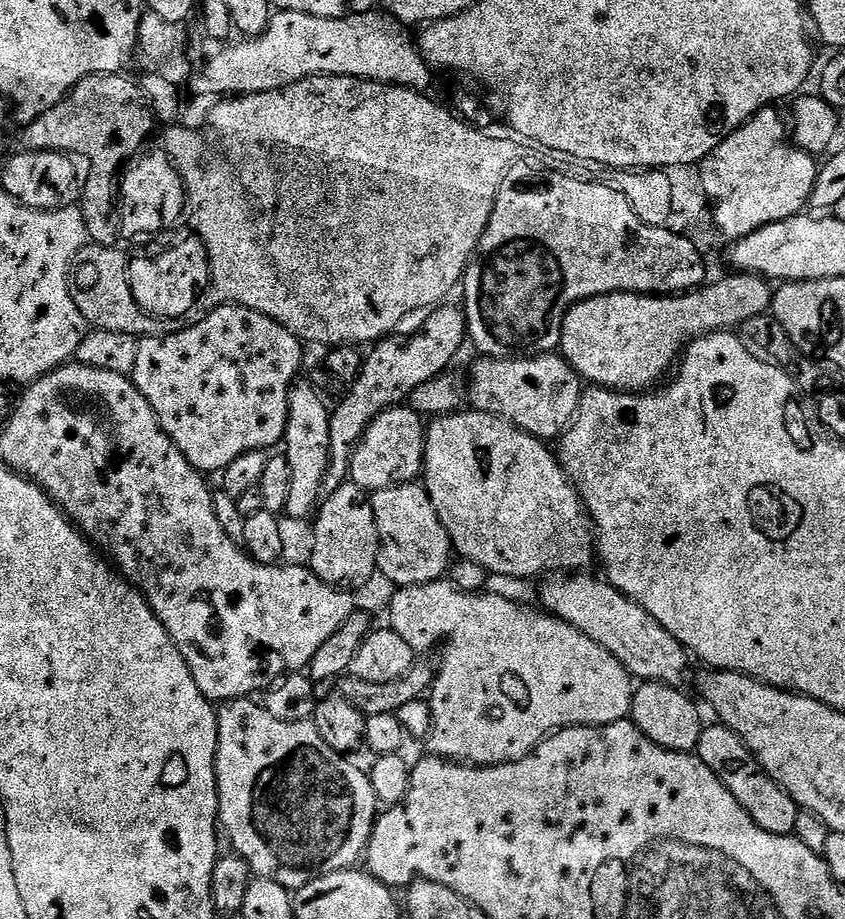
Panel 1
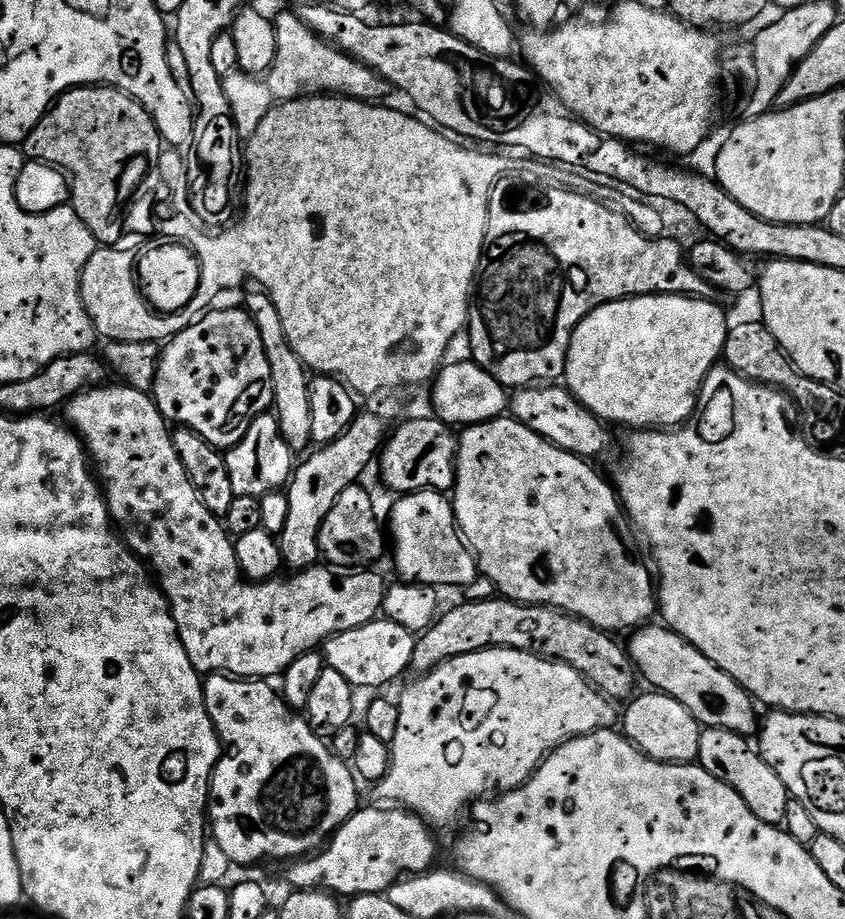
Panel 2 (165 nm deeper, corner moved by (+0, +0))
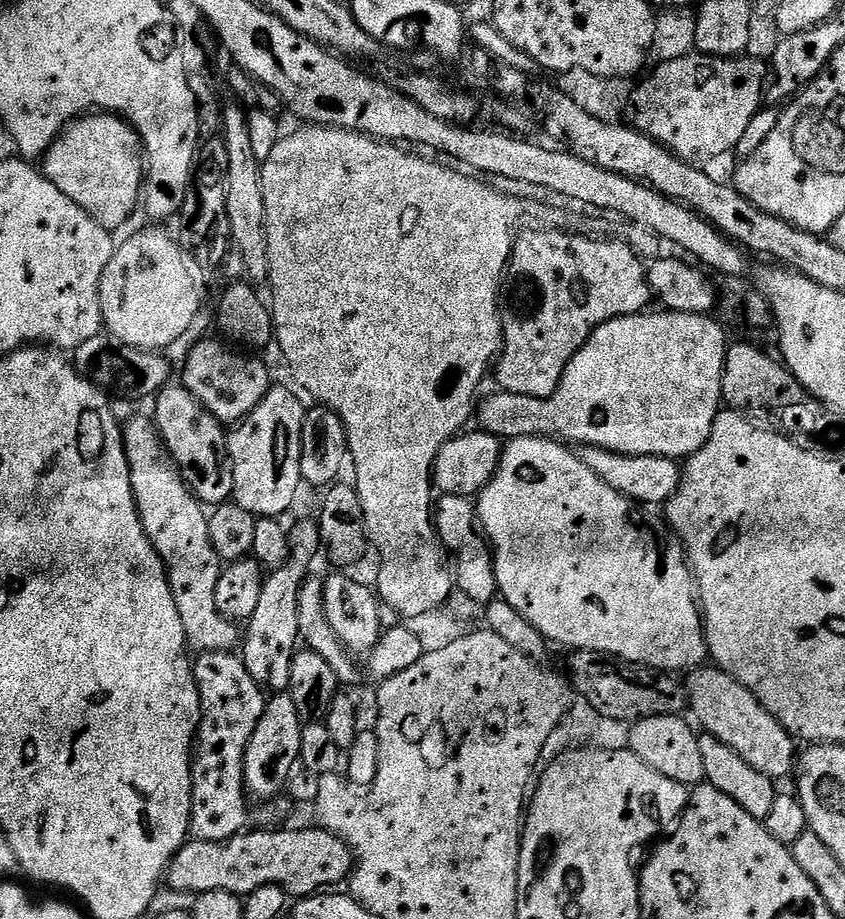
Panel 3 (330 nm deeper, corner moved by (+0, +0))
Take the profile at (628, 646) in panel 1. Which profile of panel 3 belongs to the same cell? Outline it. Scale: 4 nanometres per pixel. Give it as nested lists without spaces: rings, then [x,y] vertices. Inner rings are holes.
[[[701,666],[686,680],[690,712],[696,715],[695,723],[707,735],[726,742],[739,756],[746,758],[754,770],[766,774],[774,782],[783,776],[793,775],[798,764],[798,744],[793,736],[767,712],[733,676],[728,676],[715,666]],[[692,676],[692,677],[691,677]],[[700,724],[701,725],[700,725]],[[797,747],[797,748],[796,748]]]

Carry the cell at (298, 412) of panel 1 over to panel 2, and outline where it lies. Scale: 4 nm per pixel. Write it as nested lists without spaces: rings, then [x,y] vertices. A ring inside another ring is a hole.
[[[252,290],[242,301],[244,311],[254,318],[254,326],[258,326],[258,334],[262,334],[262,346],[266,346],[266,362],[270,362],[272,375],[272,402],[274,415],[280,424],[282,438],[291,446],[293,453],[300,454],[304,447],[312,444],[310,434],[310,372],[304,363],[294,354],[290,342],[286,338],[286,329],[282,326],[282,318],[278,315],[278,306],[263,290]]]

